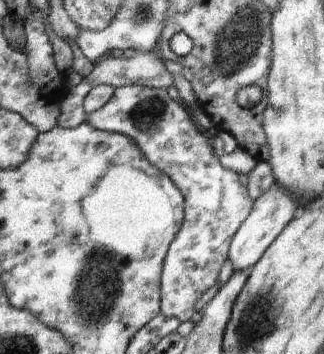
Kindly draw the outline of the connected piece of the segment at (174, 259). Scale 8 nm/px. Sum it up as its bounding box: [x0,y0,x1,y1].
[86,86,254,323]

